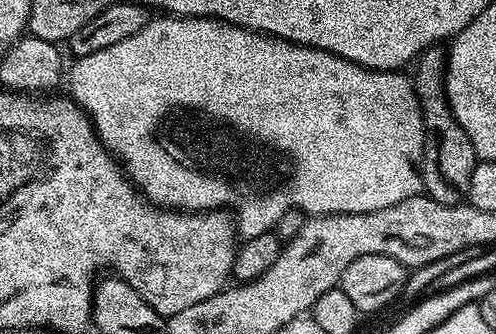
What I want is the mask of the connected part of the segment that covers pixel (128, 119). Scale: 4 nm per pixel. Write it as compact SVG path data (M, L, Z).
M176 16L154 17L146 26L139 28L135 36L127 36L127 40L111 44L111 48L91 52L91 56L78 58L72 64L74 66L67 70L68 93L88 114L101 143L123 167L129 181L155 206L178 212L231 212L238 235L242 239L272 231L288 210L299 210L306 216L379 212L379 208L391 208L391 204L399 204L404 198L413 198L422 193L419 163L425 148L425 125L421 115L421 102L413 88L412 77L405 75L404 78L404 73L368 70L343 56L323 52L314 46L300 46L282 38L272 38L270 34L233 26L217 18Z

